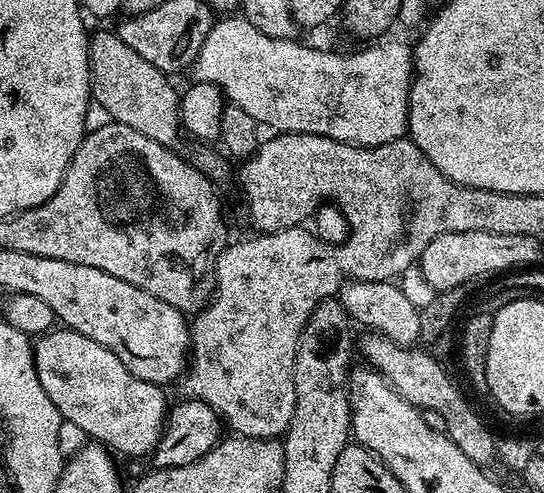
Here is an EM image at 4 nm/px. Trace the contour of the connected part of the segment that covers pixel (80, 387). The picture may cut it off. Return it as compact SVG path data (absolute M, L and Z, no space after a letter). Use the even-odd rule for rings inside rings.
M67 327L39 335L32 347L36 378L63 420L76 422L87 438L119 457L153 453L168 415L165 391L159 385L136 378L112 350Z

